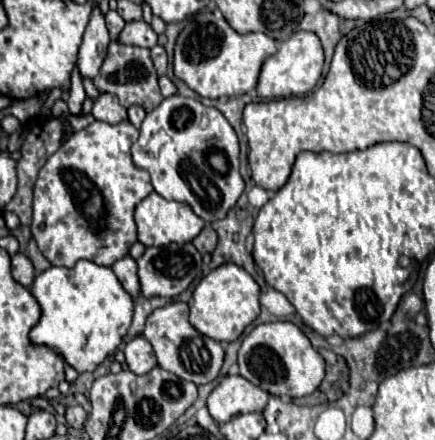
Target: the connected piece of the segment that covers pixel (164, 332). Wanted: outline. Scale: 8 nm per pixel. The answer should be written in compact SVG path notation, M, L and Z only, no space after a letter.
M172 302L162 308L156 308L146 320L144 338L152 344L154 354L158 358L158 366L174 372L176 376L184 380L190 380L200 386L200 384L214 380L220 374L222 360L224 360L222 344L200 334L198 330L194 330L194 326L190 326L188 304L184 302Z

